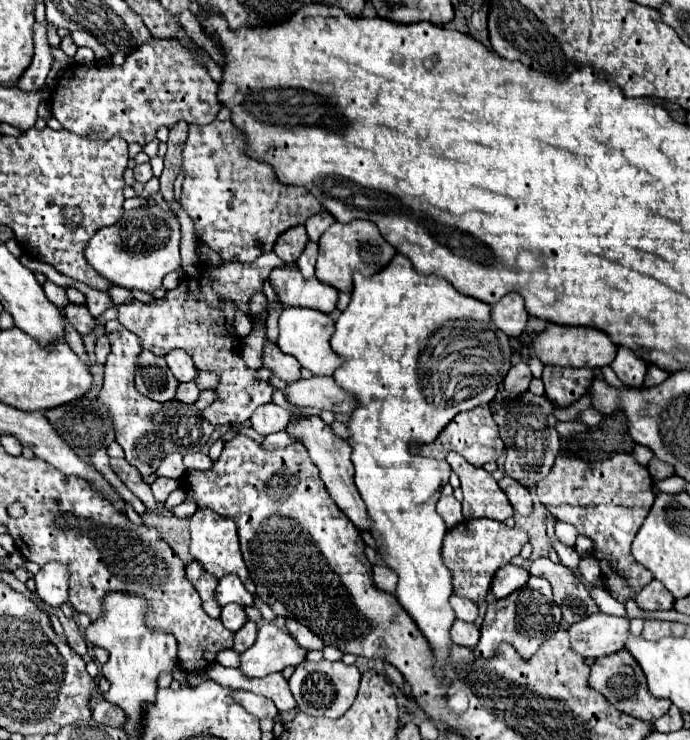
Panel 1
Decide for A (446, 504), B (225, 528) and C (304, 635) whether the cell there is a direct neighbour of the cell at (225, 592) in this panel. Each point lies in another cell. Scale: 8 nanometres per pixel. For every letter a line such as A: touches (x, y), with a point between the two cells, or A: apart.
A: apart
B: touches (233, 574)
C: apart

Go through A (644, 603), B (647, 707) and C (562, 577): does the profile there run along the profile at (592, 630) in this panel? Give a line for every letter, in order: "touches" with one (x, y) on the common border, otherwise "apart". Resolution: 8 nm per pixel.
A: apart
B: touches (609, 653)
C: touches (582, 619)

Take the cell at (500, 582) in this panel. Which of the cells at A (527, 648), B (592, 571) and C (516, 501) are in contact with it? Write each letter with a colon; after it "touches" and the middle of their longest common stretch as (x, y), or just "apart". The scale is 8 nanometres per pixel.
A: touches (515, 589)
B: apart
C: apart

